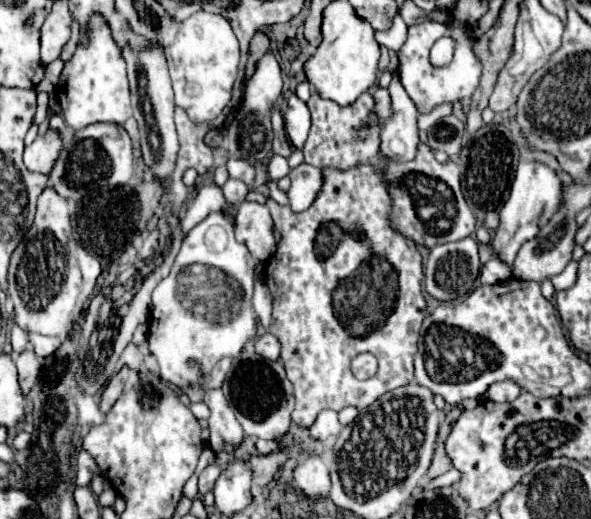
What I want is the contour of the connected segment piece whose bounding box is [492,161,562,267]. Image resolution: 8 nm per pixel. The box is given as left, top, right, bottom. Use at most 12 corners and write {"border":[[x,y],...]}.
{"border":[[520,161],[492,237],[508,267],[562,203],[560,177]]}

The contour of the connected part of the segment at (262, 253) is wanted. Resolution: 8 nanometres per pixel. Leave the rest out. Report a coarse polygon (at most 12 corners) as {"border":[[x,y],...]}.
{"border":[[244,201],[236,215],[236,241],[252,257],[274,255],[266,205]]}

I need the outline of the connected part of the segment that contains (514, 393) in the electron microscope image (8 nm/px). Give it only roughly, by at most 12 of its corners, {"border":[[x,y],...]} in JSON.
{"border":[[512,381],[494,383],[486,397],[496,403],[514,401],[522,393]]}

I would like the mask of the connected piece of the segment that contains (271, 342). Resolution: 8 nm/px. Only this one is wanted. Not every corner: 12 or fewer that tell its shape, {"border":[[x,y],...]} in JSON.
{"border":[[272,333],[256,339],[256,353],[276,361],[280,341]]}

